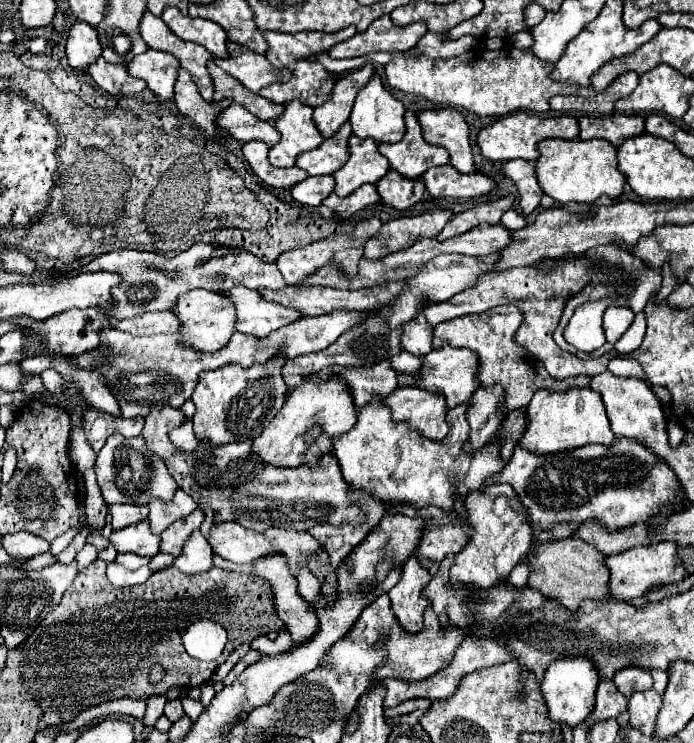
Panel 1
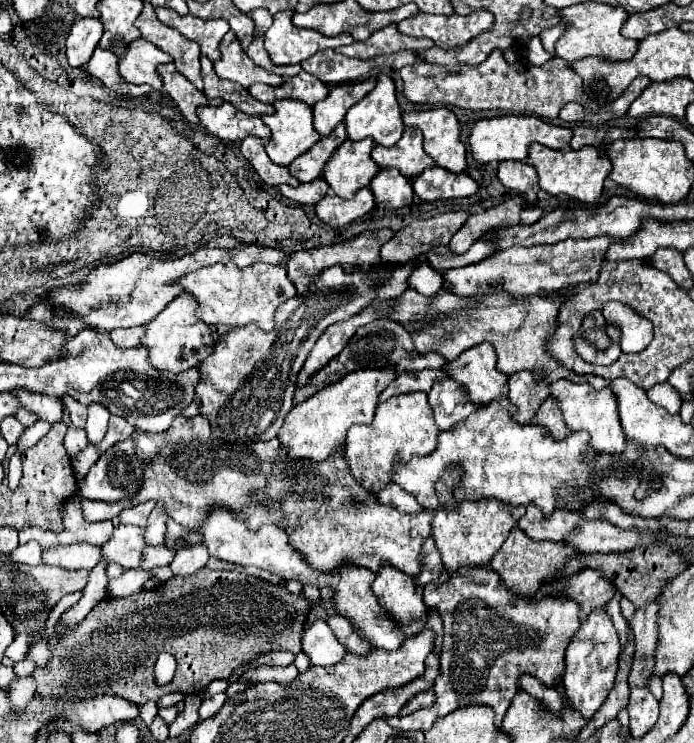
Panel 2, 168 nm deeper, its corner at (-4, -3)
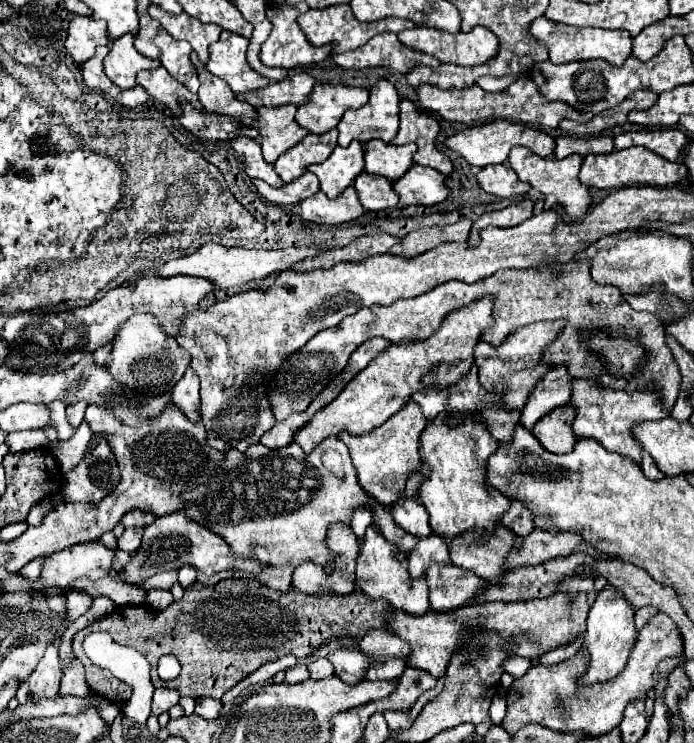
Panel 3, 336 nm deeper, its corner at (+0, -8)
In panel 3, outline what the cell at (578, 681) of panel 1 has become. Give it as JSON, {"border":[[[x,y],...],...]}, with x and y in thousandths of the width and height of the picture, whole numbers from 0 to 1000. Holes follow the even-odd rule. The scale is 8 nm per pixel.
{"border":[[[873,789],[867,797],[862,797],[859,810],[847,826],[847,848],[844,848],[841,872],[850,880],[850,896],[844,907],[836,913],[836,918],[859,921],[859,918],[873,918],[888,913],[899,902],[905,883],[916,867],[916,859],[919,859],[919,848],[914,843],[914,818],[905,813],[893,791]]]}

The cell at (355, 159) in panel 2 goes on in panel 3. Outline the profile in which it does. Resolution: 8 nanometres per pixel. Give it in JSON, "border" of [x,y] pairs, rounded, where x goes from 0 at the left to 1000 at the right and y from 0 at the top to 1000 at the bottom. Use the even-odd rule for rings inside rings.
{"border":[[[507,191],[501,199],[484,197],[473,215],[464,221],[447,221],[444,226],[461,242],[461,256],[481,266],[510,245],[510,240],[524,229],[524,202],[519,191]]]}

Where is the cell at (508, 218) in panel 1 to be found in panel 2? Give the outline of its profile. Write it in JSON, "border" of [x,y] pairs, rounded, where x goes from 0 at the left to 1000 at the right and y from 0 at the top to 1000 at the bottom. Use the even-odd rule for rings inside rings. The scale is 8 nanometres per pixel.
{"border":[[[755,279],[749,287],[749,300],[755,303],[769,303],[775,295],[781,292],[781,281],[778,279]]]}

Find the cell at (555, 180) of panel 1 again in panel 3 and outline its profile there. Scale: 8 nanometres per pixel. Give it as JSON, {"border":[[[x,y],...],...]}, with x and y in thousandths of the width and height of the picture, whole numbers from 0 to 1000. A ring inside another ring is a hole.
{"border":[[[741,197],[735,202],[735,213],[729,215],[729,221],[746,234],[746,240],[758,248],[764,248],[767,253],[778,256],[784,264],[798,261],[801,269],[807,272],[807,277],[813,280],[813,285],[821,291],[821,296],[836,299],[850,277],[850,258],[841,248],[836,248],[833,242],[833,231],[839,223],[839,210],[824,207],[813,215],[801,215],[801,213],[778,213],[778,210],[767,210],[767,205],[755,197]]]}

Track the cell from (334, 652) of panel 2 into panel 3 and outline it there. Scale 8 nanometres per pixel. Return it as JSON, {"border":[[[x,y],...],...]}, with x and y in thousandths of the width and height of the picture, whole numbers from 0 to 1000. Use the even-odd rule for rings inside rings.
{"border":[[[487,872],[476,880],[473,888],[481,894],[487,913],[504,923],[522,918],[522,913],[527,913],[530,899],[536,896],[533,883],[507,872]]]}

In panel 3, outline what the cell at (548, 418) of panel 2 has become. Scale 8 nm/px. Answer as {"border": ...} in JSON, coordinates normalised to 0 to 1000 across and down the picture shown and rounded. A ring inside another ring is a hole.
{"border":[[[821,544],[816,549],[804,549],[793,557],[787,557],[775,571],[767,576],[767,584],[775,590],[775,595],[795,611],[818,611],[827,606],[827,598],[833,587],[824,579],[827,568],[827,549]]]}

